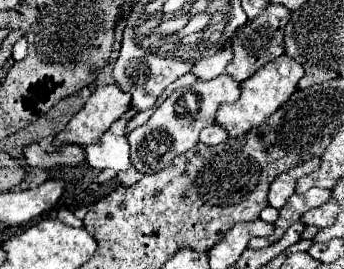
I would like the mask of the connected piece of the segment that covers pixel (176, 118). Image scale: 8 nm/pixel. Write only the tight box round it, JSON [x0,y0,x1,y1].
[128,73,240,173]

